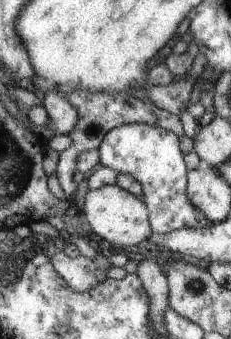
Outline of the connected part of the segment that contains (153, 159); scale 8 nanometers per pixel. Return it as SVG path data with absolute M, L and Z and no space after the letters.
M125 124L113 128L104 136L98 148L99 162L119 174L135 178L143 188L143 201L150 211L151 231L160 234L183 228L200 229L212 226L203 211L186 196L184 154L178 146L176 134L164 128L146 124Z

